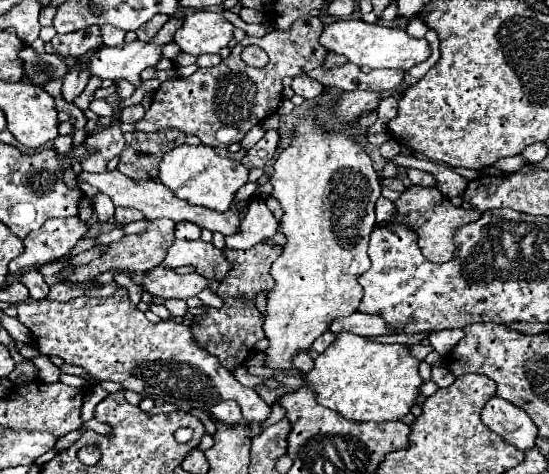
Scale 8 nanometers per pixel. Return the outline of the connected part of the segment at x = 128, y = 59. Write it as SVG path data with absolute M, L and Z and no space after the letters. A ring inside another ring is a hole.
M170 18L164 26L162 26L162 30L158 32L158 36L154 36L154 40L150 40L150 42L142 42L142 40L136 40L136 42L130 42L130 44L120 44L120 46L116 46L116 48L108 48L108 46L102 46L102 48L98 48L96 52L94 52L94 56L90 56L88 60L86 60L86 70L90 72L90 76L98 76L98 78L102 78L102 80L120 80L120 78L124 78L124 80L128 80L128 82L132 82L136 88L140 88L140 84L142 84L142 80L140 80L140 72L144 70L144 68L150 68L150 66L156 66L156 62L162 58L162 46L166 44L166 42L172 42L172 36L174 36L174 32L180 28L180 24L182 24L182 20L178 20L178 18Z

